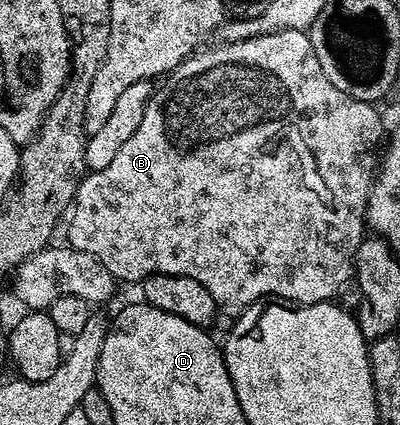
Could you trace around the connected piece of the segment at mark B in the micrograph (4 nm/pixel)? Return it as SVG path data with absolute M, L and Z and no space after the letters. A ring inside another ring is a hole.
M280 30L235 44L222 42L219 45L219 48L214 48L211 52L195 51L169 73L164 80L166 85L159 92L157 89L146 103L144 118L140 121L136 134L132 134L132 138L124 142L124 147L116 153L112 163L104 166L104 170L87 171L82 177L82 181L78 183L78 192L74 195L74 214L66 228L65 243L104 262L106 269L118 282L141 282L152 274L176 274L196 278L196 282L200 282L200 286L204 286L204 290L212 294L218 310L235 318L257 300L267 298L293 302L298 306L333 301L338 291L351 283L355 275L354 259L368 228L366 207L370 189L374 187L376 179L376 153L384 140L382 116L374 109L377 107L371 101L352 98L344 94L344 90L336 90L336 86L328 82L328 76L324 74L324 70L320 70L320 62L316 62L316 54L306 32Z

